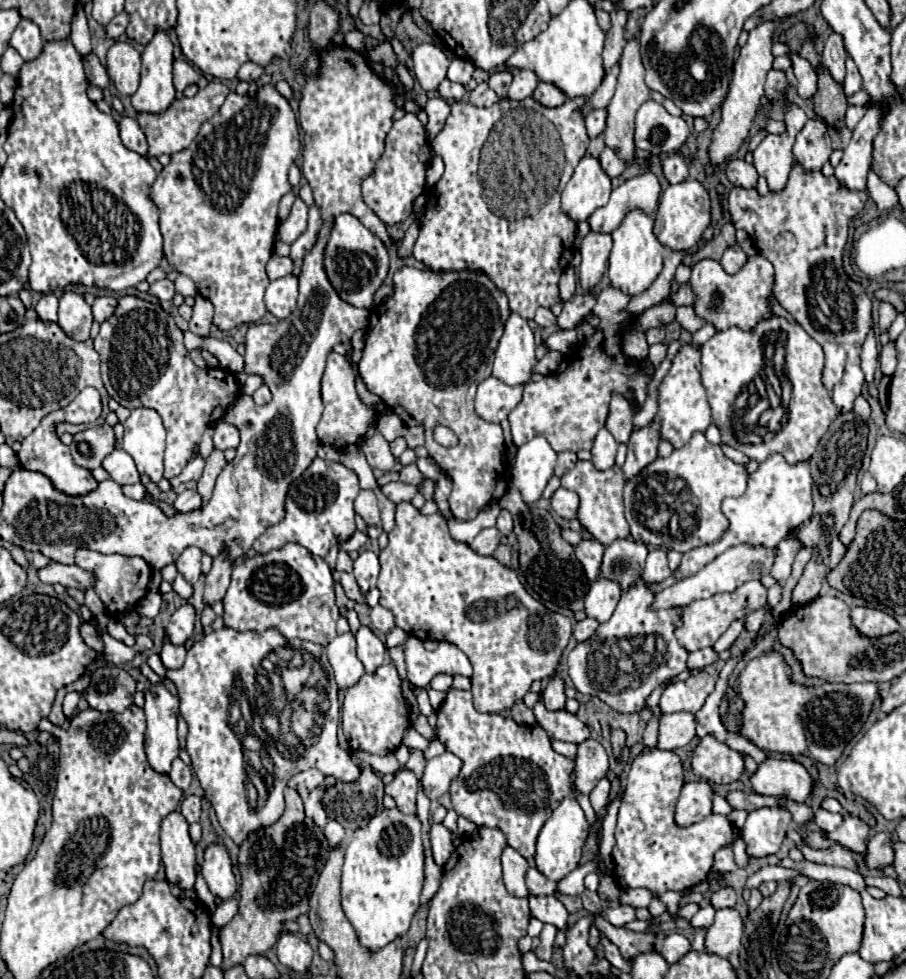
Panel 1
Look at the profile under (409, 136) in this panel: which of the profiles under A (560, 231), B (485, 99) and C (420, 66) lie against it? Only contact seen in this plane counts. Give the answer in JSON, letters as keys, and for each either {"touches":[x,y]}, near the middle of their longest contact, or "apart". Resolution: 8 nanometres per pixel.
{"A":{"touches":[430,147]},"B":"apart","C":"apart"}

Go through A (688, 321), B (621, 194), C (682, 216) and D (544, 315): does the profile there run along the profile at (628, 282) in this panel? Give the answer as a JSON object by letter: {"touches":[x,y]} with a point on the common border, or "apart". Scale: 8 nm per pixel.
{"A":"apart","B":{"touches":[628,213]},"C":{"touches":[655,235]},"D":"apart"}

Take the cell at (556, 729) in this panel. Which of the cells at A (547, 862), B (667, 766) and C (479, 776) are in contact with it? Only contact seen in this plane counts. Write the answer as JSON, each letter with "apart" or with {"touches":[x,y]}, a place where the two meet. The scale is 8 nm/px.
{"A":"apart","B":"apart","C":{"touches":[545,731]}}

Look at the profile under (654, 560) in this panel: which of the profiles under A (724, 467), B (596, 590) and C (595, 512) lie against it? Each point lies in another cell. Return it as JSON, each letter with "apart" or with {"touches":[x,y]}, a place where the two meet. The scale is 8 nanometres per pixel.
{"A":{"touches":[658,546]},"B":"apart","C":"apart"}

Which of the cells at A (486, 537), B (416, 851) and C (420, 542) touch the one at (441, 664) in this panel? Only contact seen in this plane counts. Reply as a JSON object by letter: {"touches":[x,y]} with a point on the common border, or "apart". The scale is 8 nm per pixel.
{"A":"apart","B":"apart","C":{"touches":[461,651]}}

